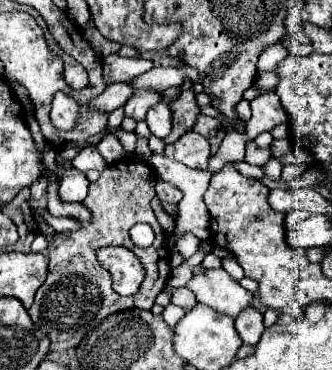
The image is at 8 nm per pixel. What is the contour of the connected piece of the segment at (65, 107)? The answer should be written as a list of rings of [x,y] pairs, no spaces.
[[[58,92],[54,96],[52,112],[50,112],[50,118],[52,118],[54,126],[63,131],[70,131],[70,128],[76,124],[74,114],[76,114],[76,122],[78,122],[78,104],[70,96]]]

